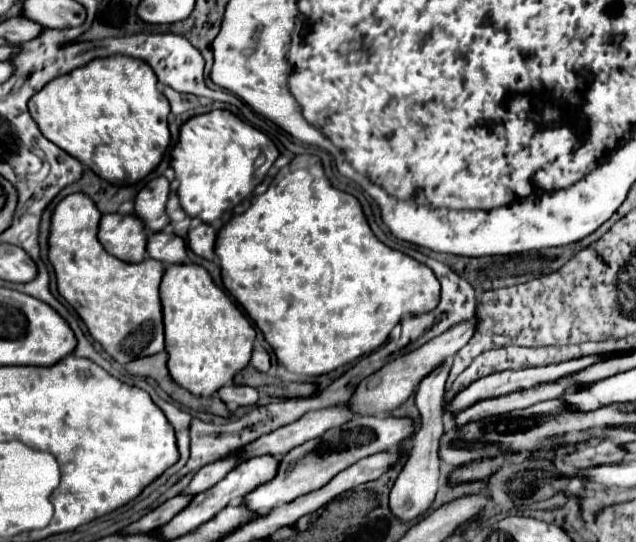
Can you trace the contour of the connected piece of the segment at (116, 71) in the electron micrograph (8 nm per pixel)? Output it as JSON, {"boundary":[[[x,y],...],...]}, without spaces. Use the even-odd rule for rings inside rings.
{"boundary":[[[124,55],[94,59],[90,61],[90,65],[84,65],[68,75],[58,77],[56,81],[50,81],[38,95],[30,97],[28,109],[32,119],[38,123],[42,135],[46,135],[66,153],[74,155],[82,165],[98,173],[98,177],[102,177],[108,183],[134,185],[142,181],[160,165],[170,145],[170,103],[160,93],[154,71],[140,59]]]}

